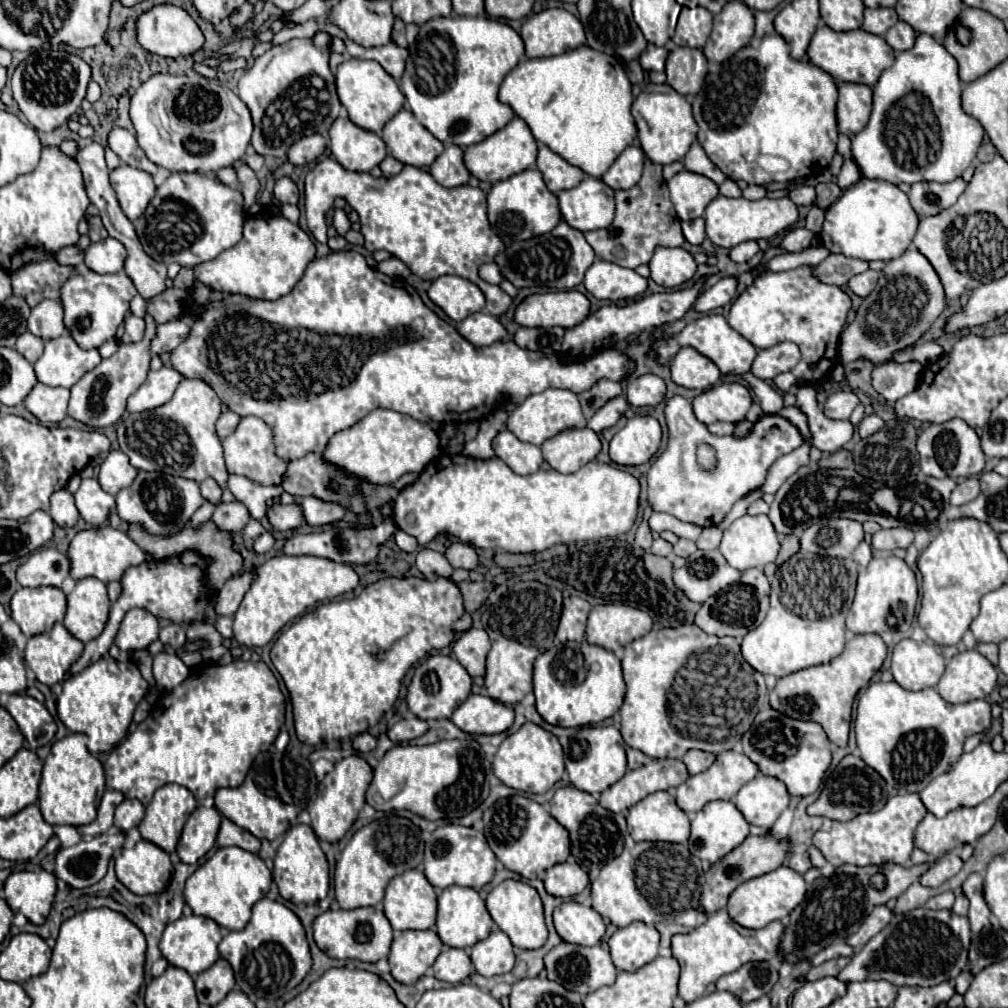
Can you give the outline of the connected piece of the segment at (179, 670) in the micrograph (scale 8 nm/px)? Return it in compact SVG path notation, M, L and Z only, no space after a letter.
M169 653L155 655L155 659L153 659L153 679L155 679L157 691L161 691L161 693L171 691L183 679L187 679L187 675L189 675L189 667L177 655L169 655Z

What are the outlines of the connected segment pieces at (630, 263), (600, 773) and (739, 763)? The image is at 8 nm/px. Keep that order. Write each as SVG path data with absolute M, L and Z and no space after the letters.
M645 161L641 181L631 189L617 191L615 201L617 201L617 213L613 223L605 229L585 233L585 239L593 247L597 259L635 269L641 263L649 263L655 247L683 245L685 239L681 233L681 223L679 223L679 217L675 215L675 209L671 207L667 185L661 175L661 165Z
M599 725L599 727L581 727L571 735L561 737L565 749L565 767L571 777L571 785L587 791L587 793L601 793L613 783L617 783L627 771L625 759L625 741L617 727L613 725Z
M723 751L717 755L715 763L697 773L697 775L691 775L685 783L681 783L677 787L677 793L675 793L675 799L677 799L677 805L685 811L685 813L695 813L699 811L705 803L709 801L715 801L715 799L733 799L737 795L737 791L749 783L755 775L759 773L759 767L745 755L745 753L737 753L737 751Z

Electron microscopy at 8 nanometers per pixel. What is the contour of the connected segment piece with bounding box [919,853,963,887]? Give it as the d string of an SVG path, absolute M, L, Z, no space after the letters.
M945 853L943 857L937 859L937 863L919 879L925 887L939 887L943 881L951 879L953 875L959 873L959 869L963 867L963 861L959 855L955 853Z

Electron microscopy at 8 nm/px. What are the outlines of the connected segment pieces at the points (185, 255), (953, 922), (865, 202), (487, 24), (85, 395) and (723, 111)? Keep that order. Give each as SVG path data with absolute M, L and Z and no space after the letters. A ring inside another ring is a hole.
M171 173L157 189L147 211L133 223L147 255L163 263L179 263L195 267L215 259L227 247L239 243L243 233L243 195L221 183L213 175L203 173Z
M925 907L895 915L891 923L879 931L865 947L861 947L851 963L839 973L845 983L885 979L895 987L921 985L931 987L949 979L955 979L967 965L969 953L969 919L955 915L953 911L931 911Z
M863 177L861 181L845 189L843 195L827 209L819 239L831 253L841 253L865 261L891 261L903 255L911 245L917 223L917 213L913 211L907 195L897 185Z
M463 15L437 17L421 27L415 43L409 47L401 91L417 121L439 141L469 147L503 129L515 117L515 111L501 103L497 93L505 75L521 61L523 55L525 45L521 35L505 23ZM419 67L429 73L427 79L417 75Z
M145 315L145 319L147 319L147 331L141 343L119 343L119 351L115 355L111 355L109 359L103 359L95 369L87 371L71 387L71 399L67 407L69 417L95 429L109 427L121 419L121 415L125 413L127 397L139 389L139 385L145 381L149 371L149 361L151 361L149 341L151 341L151 335L155 335L155 321L151 319L151 315Z
M773 33L773 35L765 35L761 39L761 43L757 47L743 47L741 51L737 51L733 57L729 57L727 61L719 63L715 67L715 71L711 71L705 79L705 85L703 89L693 97L693 117L699 125L699 143L703 145L705 153L709 155L709 159L733 181L745 181L749 185L769 185L773 181L793 181L793 179L801 179L801 177L811 177L811 175L819 175L821 171L825 171L835 155L835 149L837 149L837 115L835 115L835 107L837 107L837 85L833 81L833 77L829 73L825 73L821 67L813 65L811 61L807 59L793 59L789 57L789 45L787 41L779 35L779 33Z

